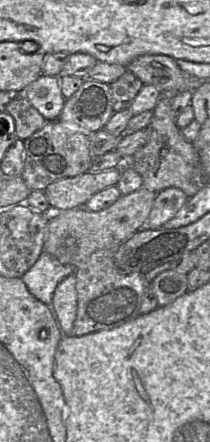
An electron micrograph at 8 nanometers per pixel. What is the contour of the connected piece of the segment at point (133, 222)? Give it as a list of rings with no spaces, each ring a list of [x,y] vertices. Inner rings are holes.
[[[141,187],[137,191],[121,195],[111,206],[98,212],[89,211],[86,207],[46,212],[47,225],[43,251],[49,253],[60,263],[80,266],[92,253],[109,248],[117,248],[123,241],[140,230],[146,222],[156,193]]]

